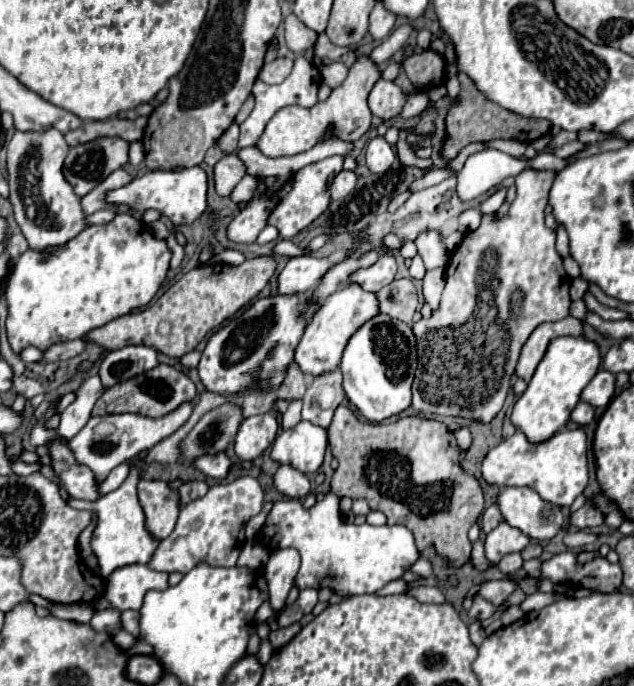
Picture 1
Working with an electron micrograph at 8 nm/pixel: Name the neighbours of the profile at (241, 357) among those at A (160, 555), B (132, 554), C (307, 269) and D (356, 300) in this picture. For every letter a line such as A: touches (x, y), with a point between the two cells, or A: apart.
A: apart
B: apart
C: touches (290, 294)
D: touches (303, 331)

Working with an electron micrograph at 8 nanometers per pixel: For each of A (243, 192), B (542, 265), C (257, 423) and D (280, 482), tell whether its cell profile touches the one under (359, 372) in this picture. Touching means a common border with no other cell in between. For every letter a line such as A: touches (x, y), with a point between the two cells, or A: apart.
A: apart
B: touches (416, 364)
C: apart
D: apart

